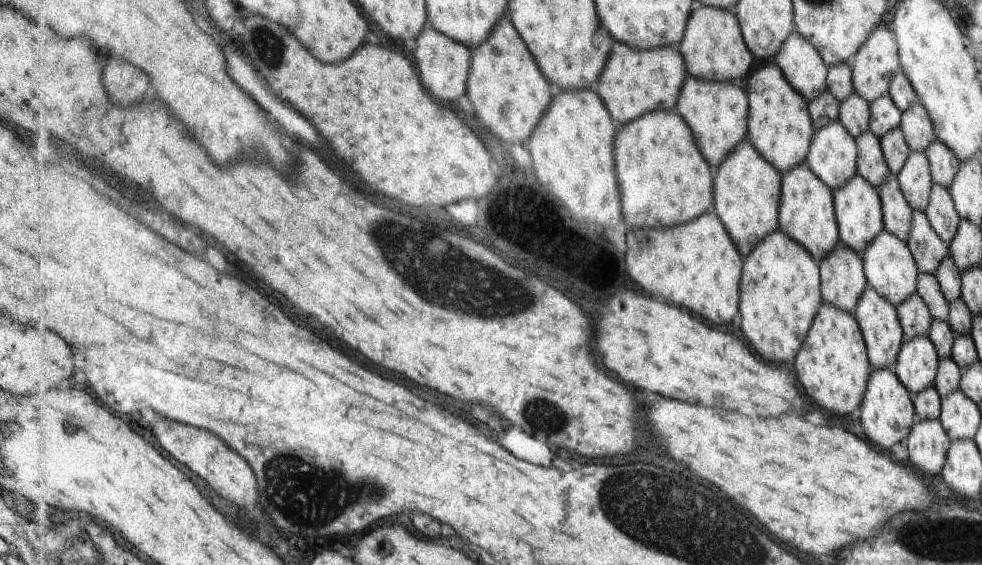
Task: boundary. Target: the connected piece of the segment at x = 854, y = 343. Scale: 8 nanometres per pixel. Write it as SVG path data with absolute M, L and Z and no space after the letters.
M824 303L812 326L813 330L809 330L795 360L805 392L829 412L841 416L859 412L874 371L860 323L846 310Z

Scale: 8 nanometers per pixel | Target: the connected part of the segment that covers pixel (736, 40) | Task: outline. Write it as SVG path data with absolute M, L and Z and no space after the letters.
M697 4L689 18L685 38L678 47L684 55L689 74L697 80L732 82L753 73L751 66L755 56L745 42L736 13L728 10Z

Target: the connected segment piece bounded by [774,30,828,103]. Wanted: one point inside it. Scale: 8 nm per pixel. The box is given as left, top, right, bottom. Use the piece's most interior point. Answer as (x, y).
(803, 66)

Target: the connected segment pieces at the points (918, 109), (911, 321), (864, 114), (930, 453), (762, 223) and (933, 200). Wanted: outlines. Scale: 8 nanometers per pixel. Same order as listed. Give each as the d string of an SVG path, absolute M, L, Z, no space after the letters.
M913 102L907 110L900 111L900 129L913 152L924 154L935 138L935 131L928 111L920 102Z
M915 292L896 306L897 318L903 331L904 341L916 336L928 336L929 325L932 324L932 315L928 307Z
M856 92L851 94L841 103L840 121L855 138L869 132L872 121L870 102L861 98Z
M918 420L905 442L909 462L925 474L937 474L944 465L949 441L938 420Z
M749 139L736 146L714 173L713 209L725 223L731 238L737 242L742 257L747 258L754 247L780 230L782 174L757 152Z
M932 184L924 213L937 236L946 245L949 245L956 234L961 218L956 213L955 203L952 201L952 195L949 194L948 189Z

